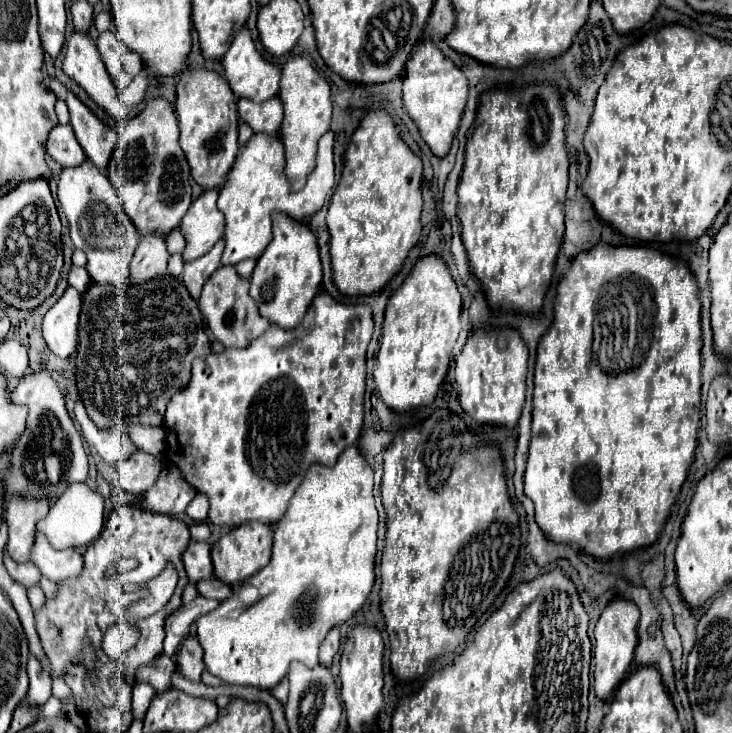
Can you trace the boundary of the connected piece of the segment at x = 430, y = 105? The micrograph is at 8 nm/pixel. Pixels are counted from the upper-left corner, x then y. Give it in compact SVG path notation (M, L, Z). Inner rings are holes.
M432 38L420 40L404 66L404 108L416 122L424 142L436 156L444 156L450 150L454 132L460 124L460 116L464 112L464 104L468 98L468 80L448 60Z

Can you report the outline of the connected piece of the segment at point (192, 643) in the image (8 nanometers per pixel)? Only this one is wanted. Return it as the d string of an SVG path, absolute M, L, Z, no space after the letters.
M186 638L186 640L180 644L176 664L178 664L176 670L178 670L186 680L200 682L200 676L202 676L202 672L204 672L206 668L204 668L204 652L202 652L202 648L200 648L200 644L198 644L196 638Z

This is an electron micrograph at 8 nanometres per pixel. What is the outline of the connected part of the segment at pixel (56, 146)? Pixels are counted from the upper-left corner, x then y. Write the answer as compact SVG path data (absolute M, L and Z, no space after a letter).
M58 124L48 134L46 150L62 168L72 168L72 166L78 166L86 160L82 148L80 148L80 142L76 140L76 134L72 132L72 126Z

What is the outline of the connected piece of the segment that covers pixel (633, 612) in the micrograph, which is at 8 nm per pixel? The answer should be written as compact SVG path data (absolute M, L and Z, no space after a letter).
M616 598L616 600L608 602L600 620L596 622L596 628L594 628L594 638L596 638L596 644L594 644L594 690L600 700L606 700L626 676L626 670L634 656L634 648L638 644L636 642L638 620L640 620L640 612L638 612L636 604L630 600L624 600L624 598Z

